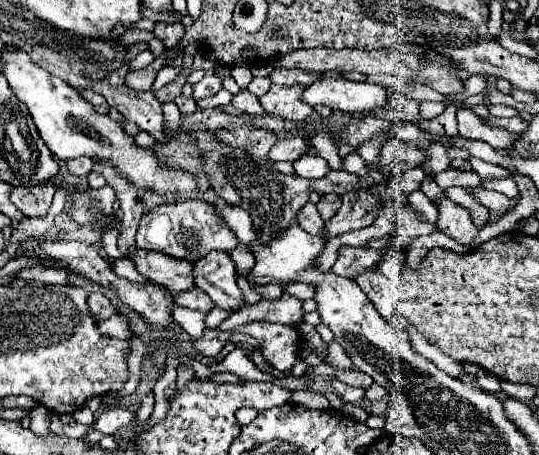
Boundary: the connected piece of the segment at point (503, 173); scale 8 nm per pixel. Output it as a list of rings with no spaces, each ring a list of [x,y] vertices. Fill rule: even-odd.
[[[471,158],[469,162],[481,180],[495,180],[495,178],[507,178],[509,176],[509,170],[505,170],[503,166],[493,166],[489,162],[481,162],[475,158]]]

